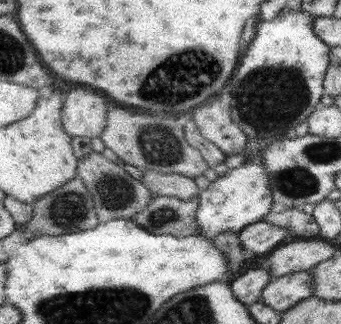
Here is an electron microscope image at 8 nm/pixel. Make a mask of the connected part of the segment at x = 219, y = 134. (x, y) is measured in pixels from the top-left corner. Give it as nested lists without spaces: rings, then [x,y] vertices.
[[[210,100],[210,104],[195,107],[190,113],[198,133],[225,157],[238,154],[246,146],[246,136],[230,122],[230,116],[226,116],[226,110],[218,104],[218,100]]]

